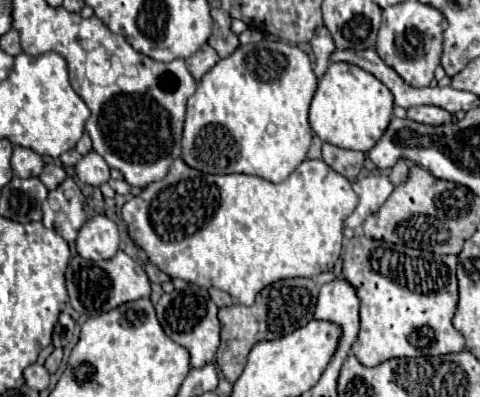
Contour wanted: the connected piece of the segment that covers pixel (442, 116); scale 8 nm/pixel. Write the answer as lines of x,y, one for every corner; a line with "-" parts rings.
423,105
423,107
409,107
407,109
407,117
411,121
417,123
425,123
425,125
443,125
451,121
451,113
447,113
441,107
435,105

